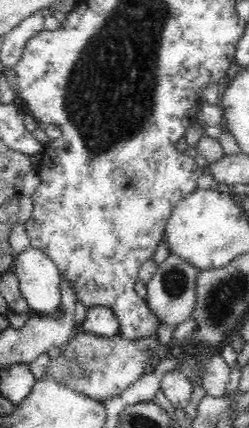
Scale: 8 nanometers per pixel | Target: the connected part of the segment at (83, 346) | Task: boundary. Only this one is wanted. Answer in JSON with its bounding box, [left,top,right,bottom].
[47,332,164,403]

